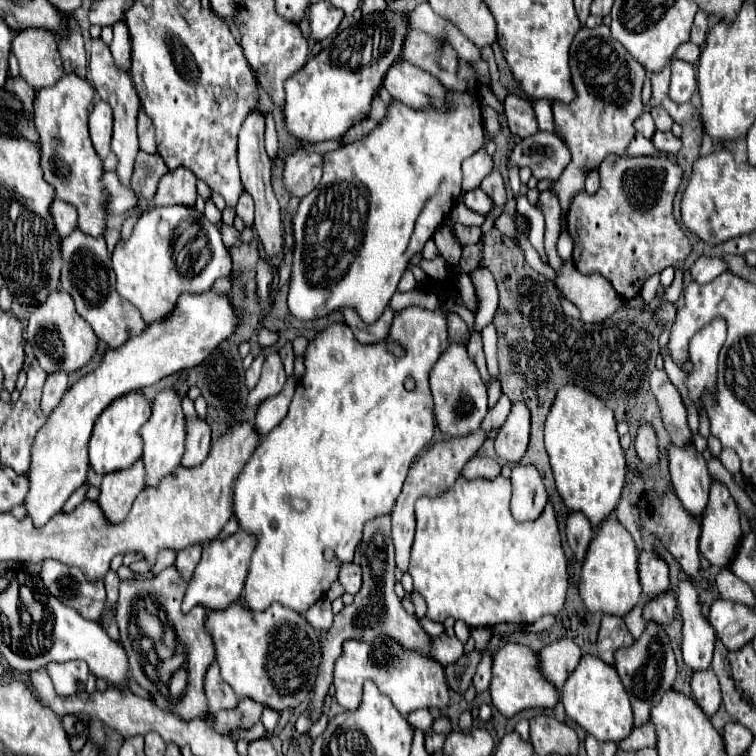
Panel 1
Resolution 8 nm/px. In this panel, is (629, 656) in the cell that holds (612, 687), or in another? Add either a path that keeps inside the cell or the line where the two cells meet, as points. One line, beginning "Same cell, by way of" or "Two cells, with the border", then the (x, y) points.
Two cells, with the border (615, 666), (625, 690), (628, 692), (635, 726)

